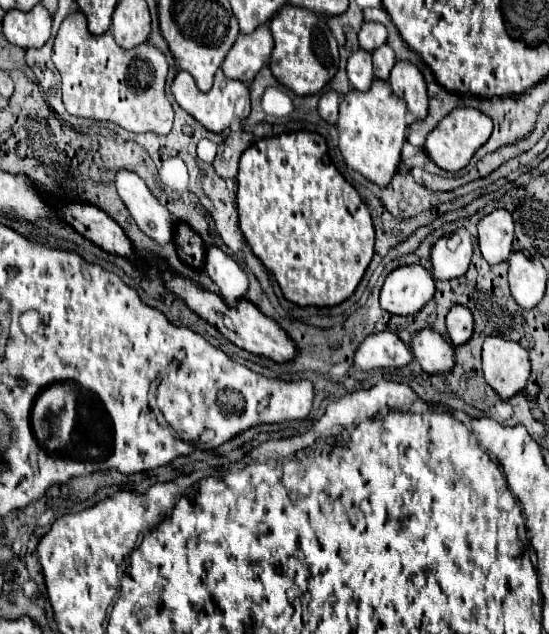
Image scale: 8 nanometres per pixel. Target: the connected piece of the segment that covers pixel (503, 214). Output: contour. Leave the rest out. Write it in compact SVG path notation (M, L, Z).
M494 210L478 222L478 246L488 264L508 260L514 240L514 222L510 212Z

